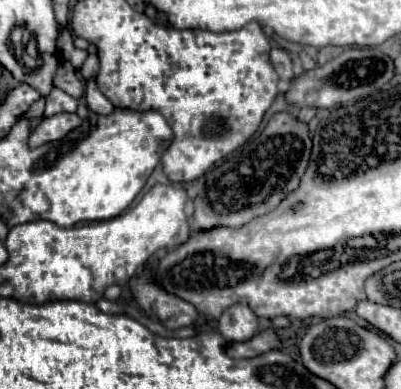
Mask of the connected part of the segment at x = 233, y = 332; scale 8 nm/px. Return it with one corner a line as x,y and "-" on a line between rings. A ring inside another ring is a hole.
231,305
223,311
217,329
227,341
247,341
259,331
259,321
247,305

